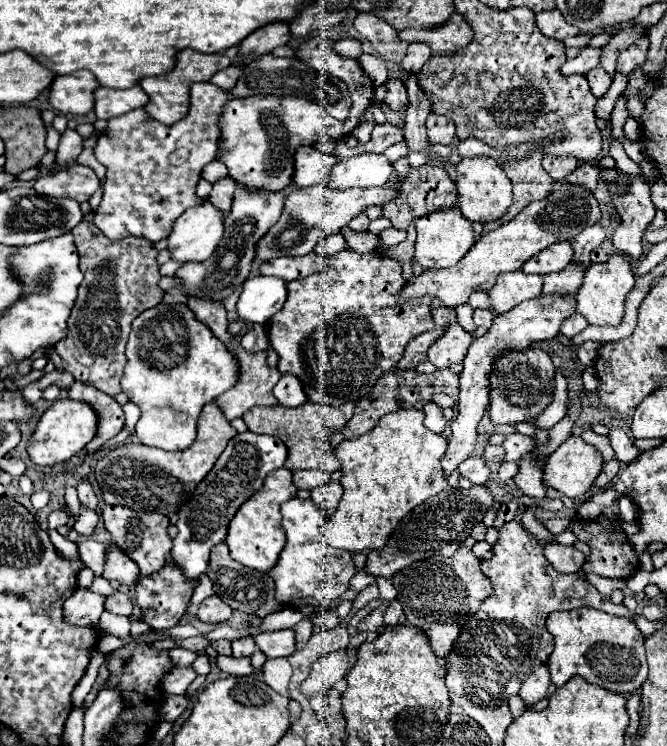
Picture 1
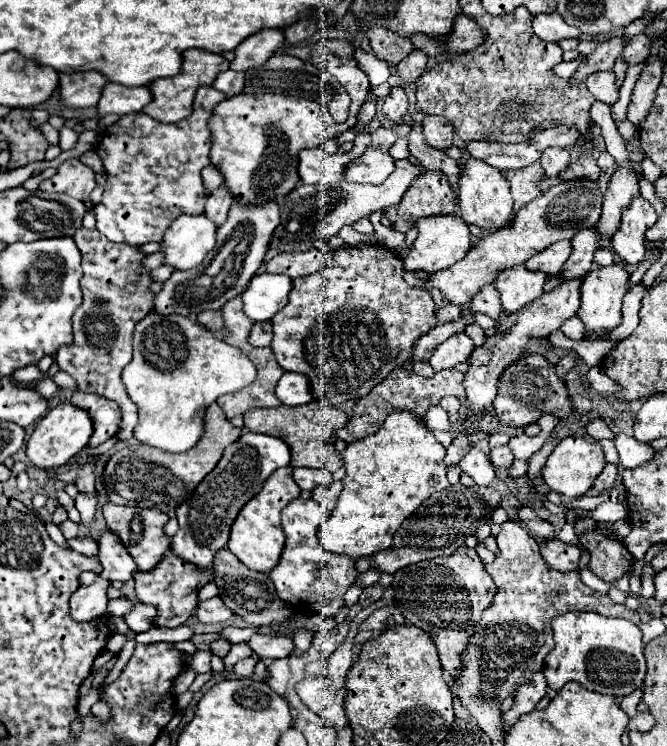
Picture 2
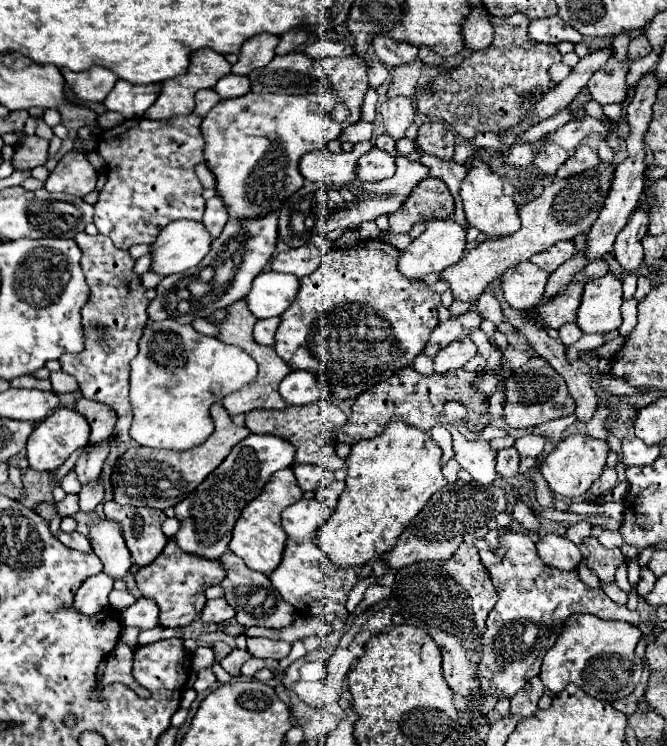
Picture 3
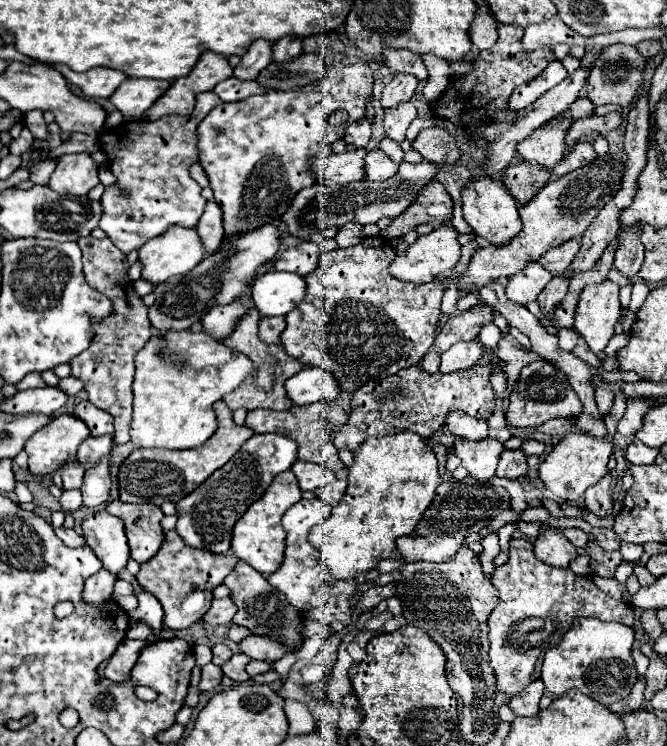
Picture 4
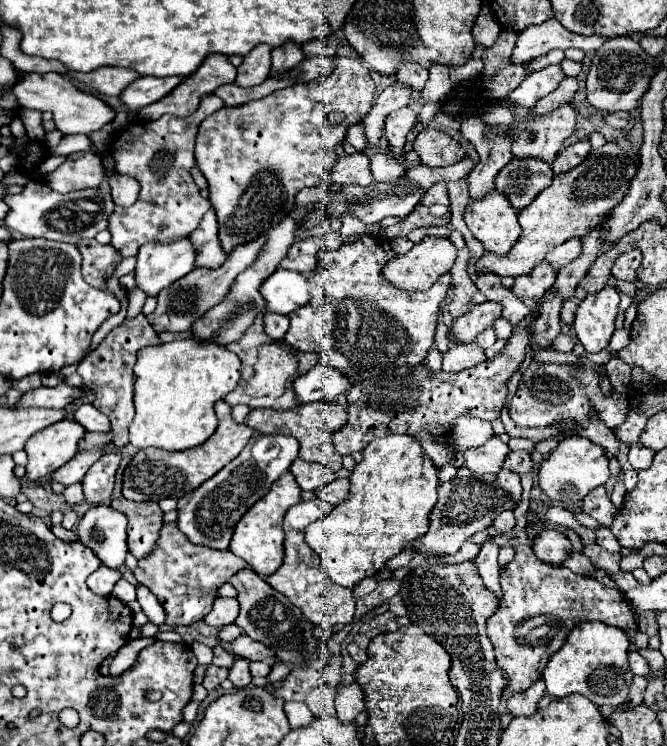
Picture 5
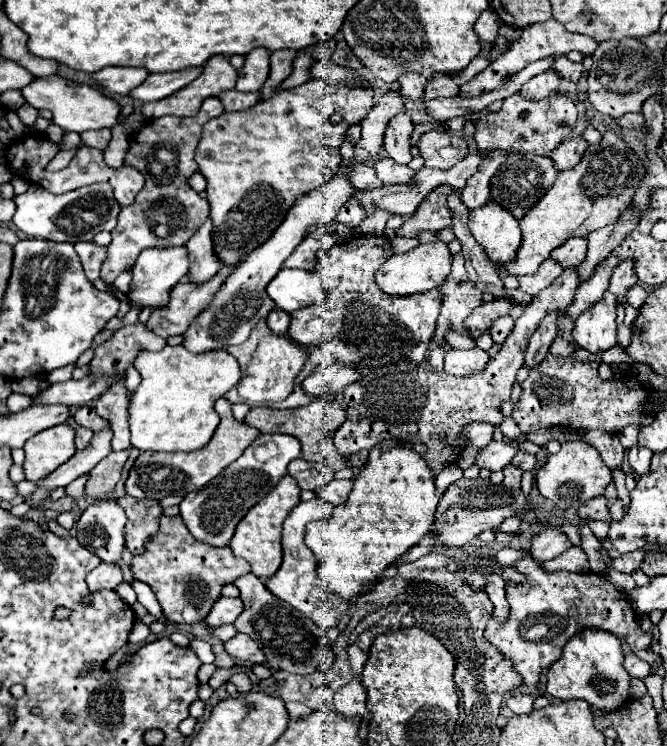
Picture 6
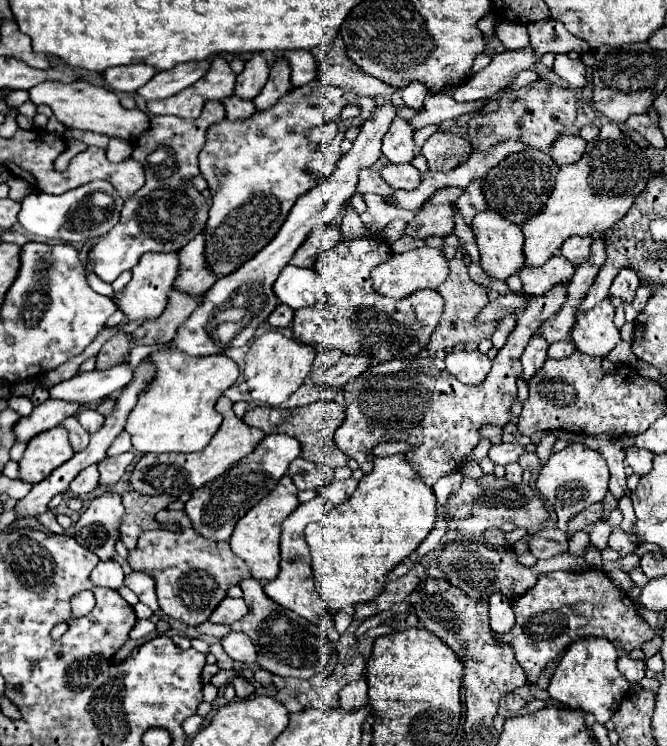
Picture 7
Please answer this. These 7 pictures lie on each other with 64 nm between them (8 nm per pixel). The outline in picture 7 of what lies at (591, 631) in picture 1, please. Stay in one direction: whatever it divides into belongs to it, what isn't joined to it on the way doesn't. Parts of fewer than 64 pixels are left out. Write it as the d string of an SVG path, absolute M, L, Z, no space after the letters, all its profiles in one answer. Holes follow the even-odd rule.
M600 638L576 640L576 644L570 644L566 648L562 660L558 662L550 678L548 686L550 698L554 698L564 706L592 712L598 722L606 724L630 688L628 680L618 670L616 662L618 662L618 648L610 640L600 640Z

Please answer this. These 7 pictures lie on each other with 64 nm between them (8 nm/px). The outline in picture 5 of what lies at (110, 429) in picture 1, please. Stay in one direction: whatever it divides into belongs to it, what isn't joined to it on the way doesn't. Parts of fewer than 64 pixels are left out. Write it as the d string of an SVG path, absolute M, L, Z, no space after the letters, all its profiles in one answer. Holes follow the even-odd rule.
M80 404L74 412L74 420L80 422L88 432L110 432L110 420L92 404Z

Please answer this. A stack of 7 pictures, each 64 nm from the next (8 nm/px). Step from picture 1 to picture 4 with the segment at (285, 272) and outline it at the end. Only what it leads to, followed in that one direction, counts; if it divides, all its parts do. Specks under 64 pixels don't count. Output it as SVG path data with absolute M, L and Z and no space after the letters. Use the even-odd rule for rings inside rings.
M300 242L298 246L278 254L274 270L308 276L318 266L318 260L320 260L318 246L314 242Z

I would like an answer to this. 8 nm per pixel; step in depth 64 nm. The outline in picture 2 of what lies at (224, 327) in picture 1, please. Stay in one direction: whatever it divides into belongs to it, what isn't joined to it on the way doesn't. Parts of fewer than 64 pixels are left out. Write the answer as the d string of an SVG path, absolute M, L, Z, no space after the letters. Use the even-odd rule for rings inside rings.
M208 310L208 312L200 312L198 322L204 324L210 332L220 332L224 328L224 320L222 320L222 310Z

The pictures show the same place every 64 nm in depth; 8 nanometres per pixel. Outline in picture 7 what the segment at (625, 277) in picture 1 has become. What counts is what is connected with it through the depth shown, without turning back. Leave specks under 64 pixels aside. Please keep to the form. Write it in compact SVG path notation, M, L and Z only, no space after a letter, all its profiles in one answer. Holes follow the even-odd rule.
M610 296L592 310L576 316L572 340L580 352L600 358L604 358L620 342L618 328L614 326L614 306Z

